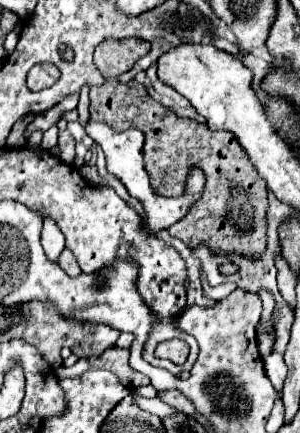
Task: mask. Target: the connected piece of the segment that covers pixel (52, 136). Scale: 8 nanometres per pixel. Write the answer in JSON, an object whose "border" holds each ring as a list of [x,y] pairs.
{"border":[[[51,127],[51,129],[47,129],[45,133],[43,133],[41,148],[50,150],[51,147],[55,147],[58,144],[58,134],[59,129],[57,127]]]}

